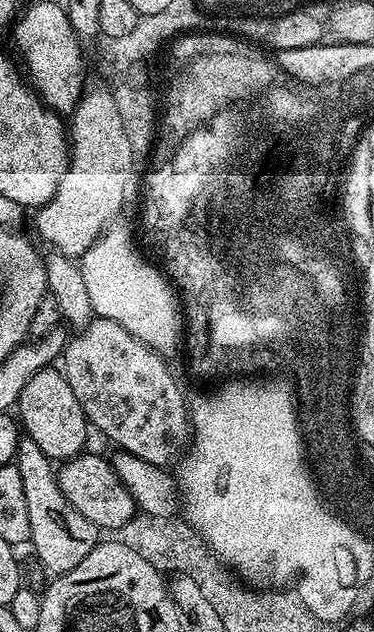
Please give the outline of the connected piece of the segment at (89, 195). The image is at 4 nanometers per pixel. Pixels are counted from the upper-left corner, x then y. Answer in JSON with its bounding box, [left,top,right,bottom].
[36,87,131,257]

